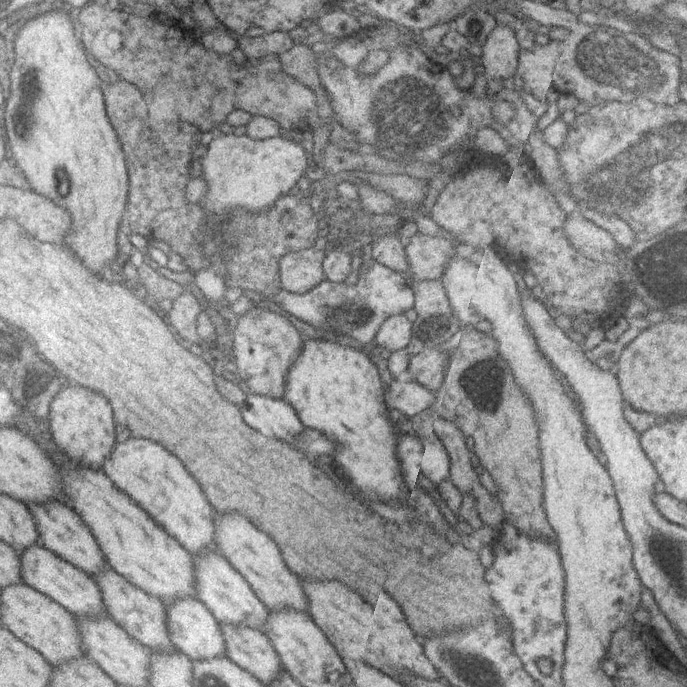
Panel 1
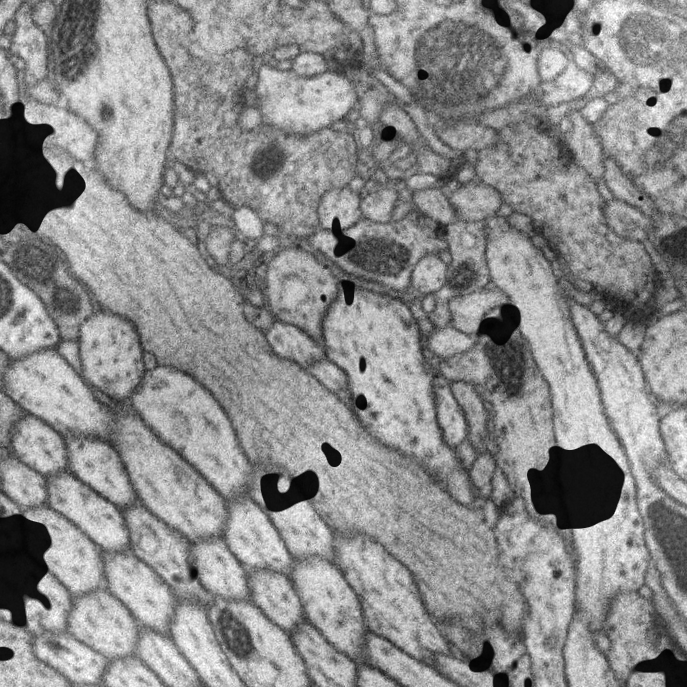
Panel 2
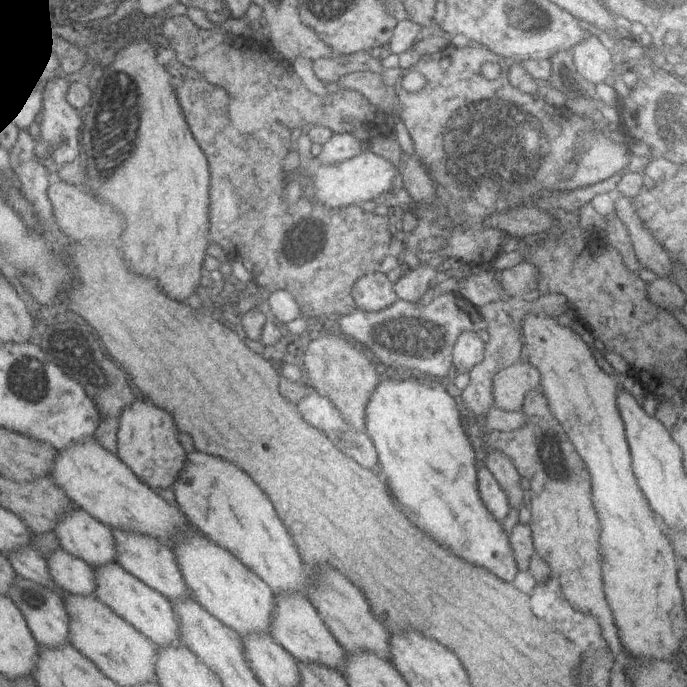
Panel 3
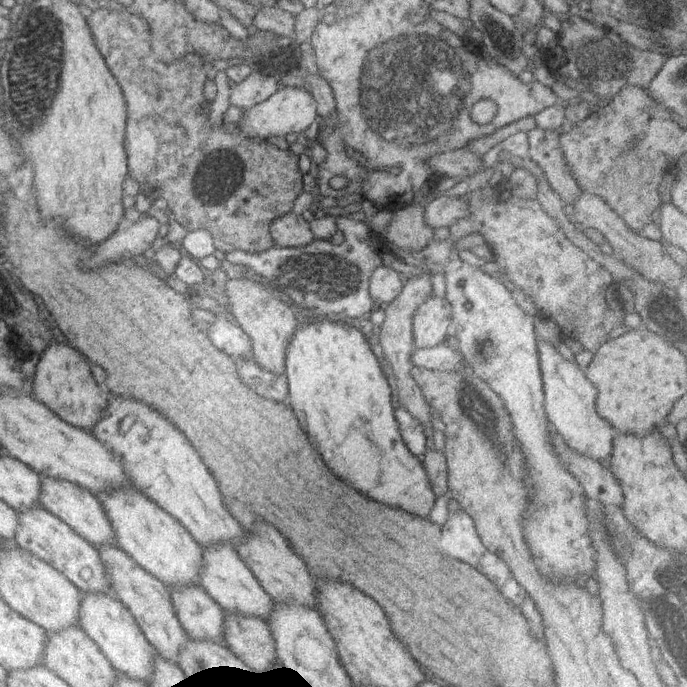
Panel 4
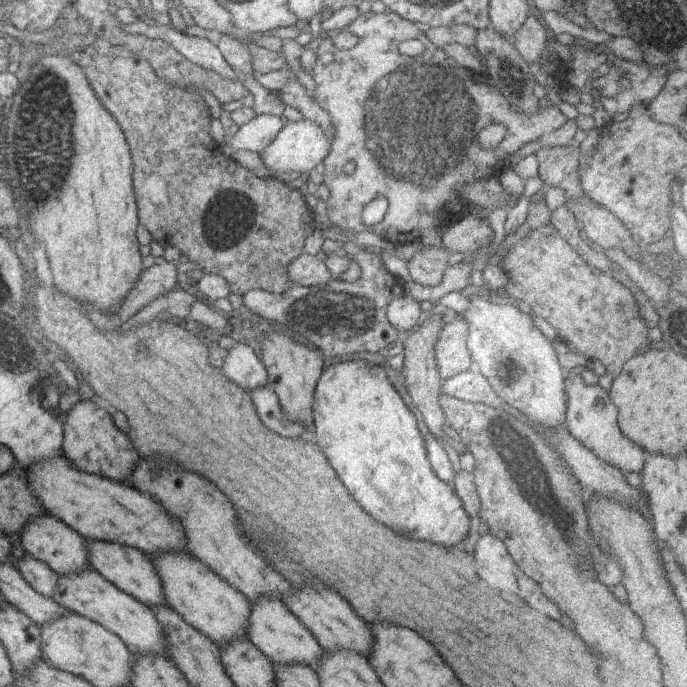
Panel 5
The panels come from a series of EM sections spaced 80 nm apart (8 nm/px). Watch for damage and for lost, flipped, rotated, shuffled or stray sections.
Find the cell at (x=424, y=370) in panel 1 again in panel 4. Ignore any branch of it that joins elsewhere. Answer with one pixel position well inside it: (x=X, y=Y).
(x=431, y=322)

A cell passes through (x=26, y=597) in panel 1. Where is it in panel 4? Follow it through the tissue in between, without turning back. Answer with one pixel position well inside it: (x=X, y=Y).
(x=34, y=589)

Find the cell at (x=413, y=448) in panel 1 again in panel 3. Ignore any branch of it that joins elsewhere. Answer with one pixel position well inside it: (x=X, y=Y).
(x=495, y=498)

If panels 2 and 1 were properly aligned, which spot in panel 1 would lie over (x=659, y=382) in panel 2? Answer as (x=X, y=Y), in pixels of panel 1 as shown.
(x=640, y=401)

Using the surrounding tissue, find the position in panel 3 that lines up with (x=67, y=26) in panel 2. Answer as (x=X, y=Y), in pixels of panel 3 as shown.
(x=100, y=109)

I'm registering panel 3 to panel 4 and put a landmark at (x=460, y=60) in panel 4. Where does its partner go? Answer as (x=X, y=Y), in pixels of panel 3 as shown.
(x=542, y=123)

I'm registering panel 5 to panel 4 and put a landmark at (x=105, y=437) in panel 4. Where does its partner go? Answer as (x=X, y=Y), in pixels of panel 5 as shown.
(x=134, y=485)

